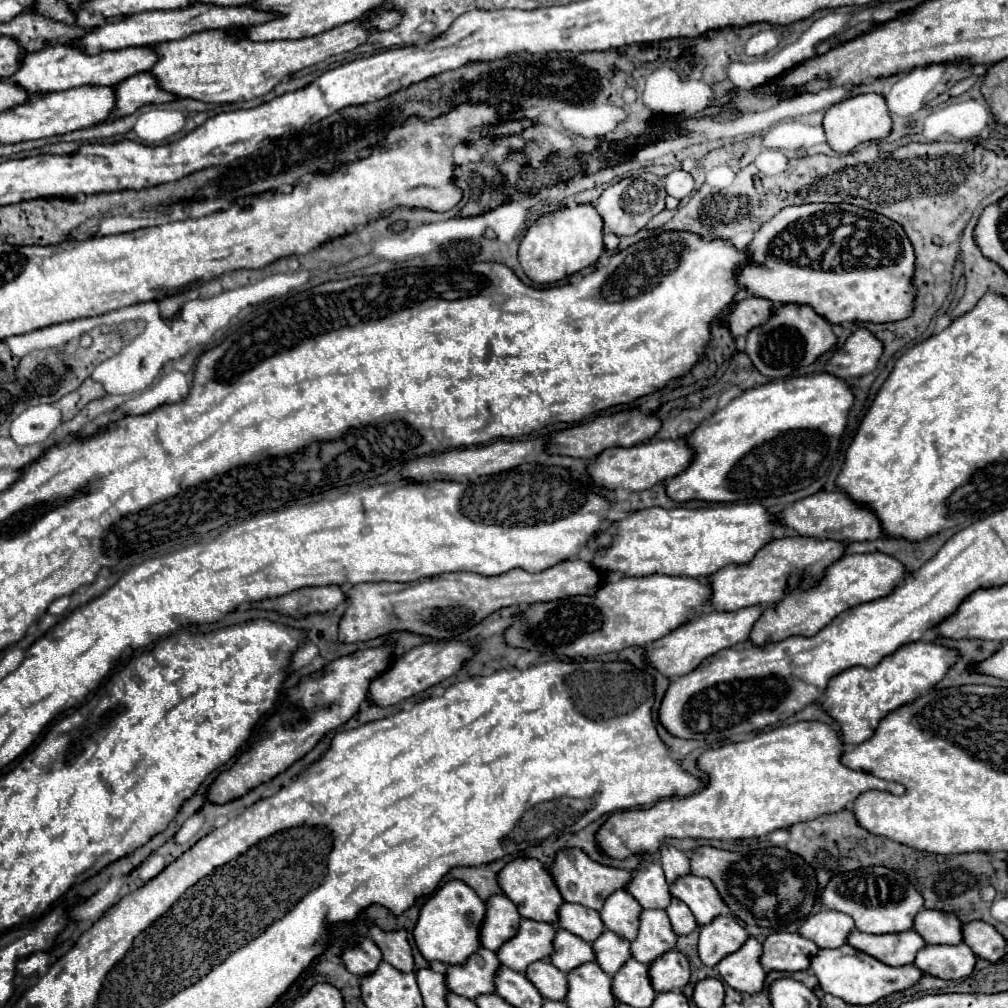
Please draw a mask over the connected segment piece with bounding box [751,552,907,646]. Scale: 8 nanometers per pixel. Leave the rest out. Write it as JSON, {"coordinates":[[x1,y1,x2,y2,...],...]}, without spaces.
{"coordinates":[[881,552,843,556,841,560,837,560,835,564,831,564,827,568,827,576,821,580,821,584,815,588,809,588,809,590,801,590,799,588,801,578,793,576,789,582,789,594,779,604,763,610,763,616,759,618,759,622,755,624,755,628,751,632,751,640,755,644,763,646,767,642,779,642,779,640,785,640,795,634,813,636,821,628,825,628,829,622,833,622,841,612,845,612,853,606,859,606,863,602,871,602,871,600,889,596,893,592,897,580,901,580,905,576,907,576,905,566,897,558,893,558,889,554,881,554]]}

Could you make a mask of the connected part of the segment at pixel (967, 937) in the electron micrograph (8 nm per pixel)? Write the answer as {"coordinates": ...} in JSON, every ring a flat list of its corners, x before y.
{"coordinates":[[967,922,961,928,963,942,973,950,977,958,997,962,1007,948,1005,938,987,922]]}

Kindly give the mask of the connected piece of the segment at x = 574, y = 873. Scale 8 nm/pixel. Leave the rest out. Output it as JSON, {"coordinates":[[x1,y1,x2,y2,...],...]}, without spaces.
{"coordinates":[[565,848,559,850,555,854,555,860,545,866,545,870,553,876,553,882,557,886,557,890,561,892,565,902,573,902,573,904,581,904,593,910,601,910,605,898,615,892,625,888,625,884,631,880,631,872,621,870,621,868,613,868,613,866,605,866,599,864,595,860,591,860,583,850,579,848]]}

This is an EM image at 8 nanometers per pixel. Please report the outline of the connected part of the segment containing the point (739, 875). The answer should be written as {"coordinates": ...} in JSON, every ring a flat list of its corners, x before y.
{"coordinates":[[697,846,691,852,691,874,709,878,733,916,745,924,771,930,781,930,795,920,807,918,817,898,815,870,801,856,785,848,763,848,737,854,713,846]]}

